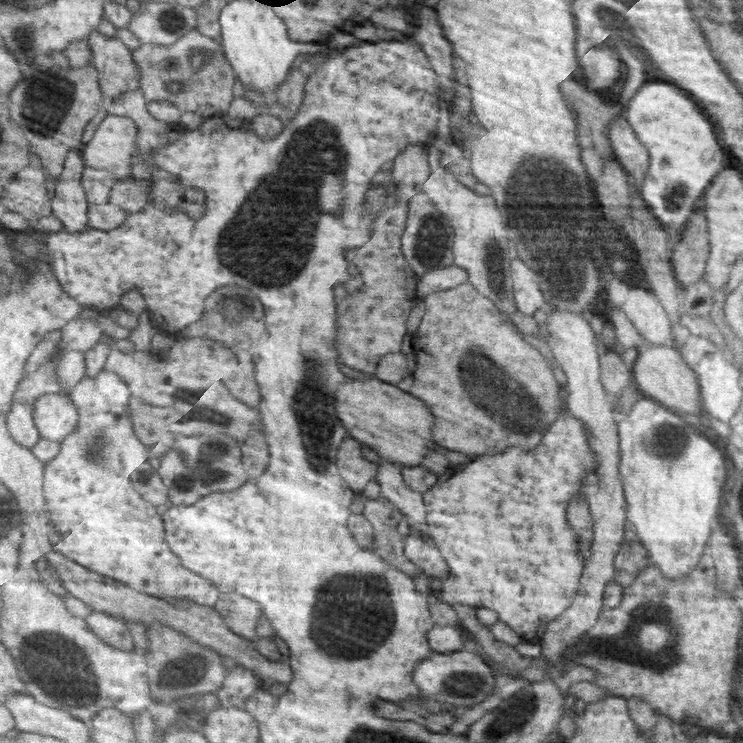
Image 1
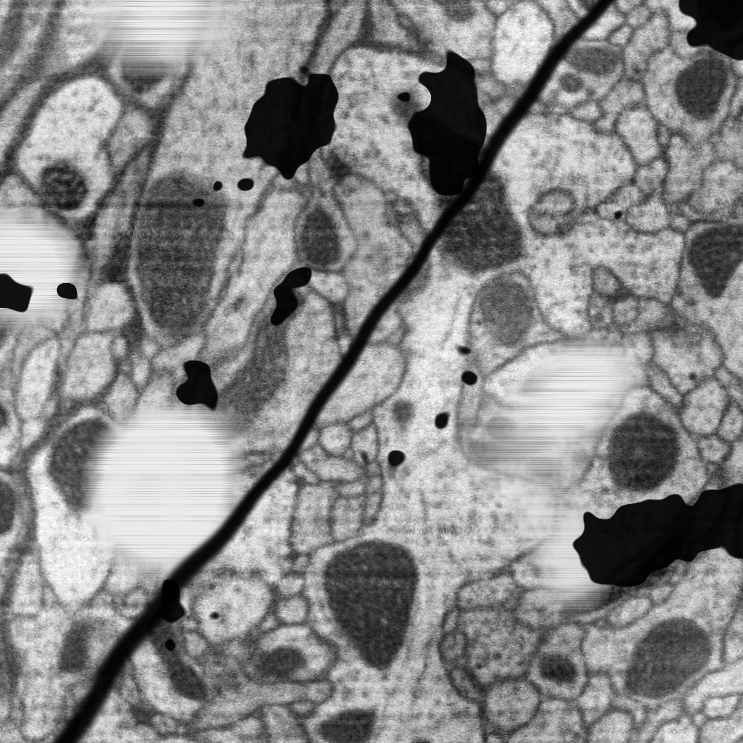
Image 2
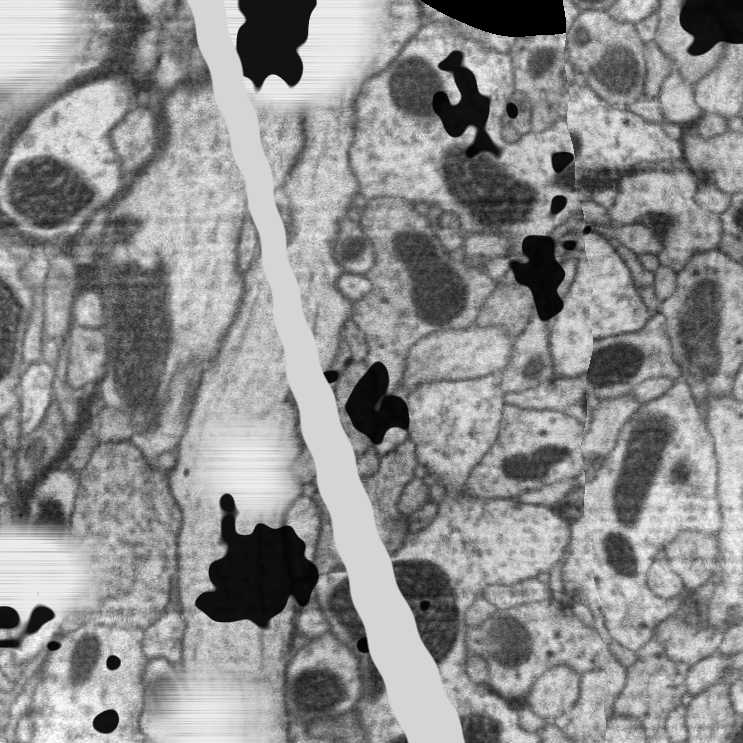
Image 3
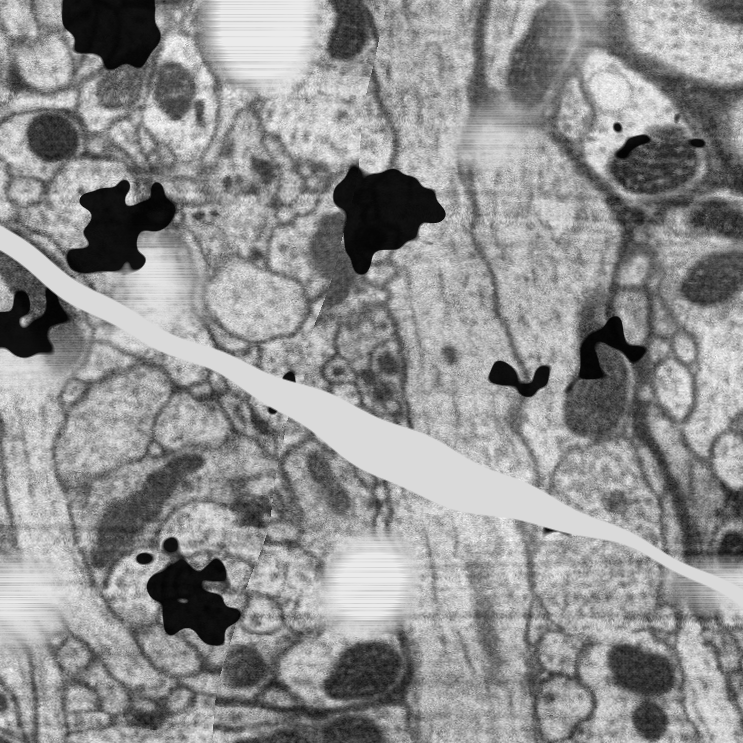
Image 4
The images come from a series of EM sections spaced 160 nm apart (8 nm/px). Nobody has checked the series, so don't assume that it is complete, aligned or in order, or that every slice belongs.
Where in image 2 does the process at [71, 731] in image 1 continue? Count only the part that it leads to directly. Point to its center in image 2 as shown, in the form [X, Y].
[737, 678]

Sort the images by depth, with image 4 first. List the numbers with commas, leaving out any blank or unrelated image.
4, 3, 2, 1

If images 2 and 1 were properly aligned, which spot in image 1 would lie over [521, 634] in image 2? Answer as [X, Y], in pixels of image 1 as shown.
[206, 646]

